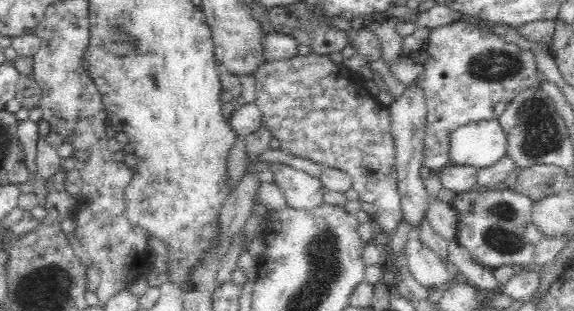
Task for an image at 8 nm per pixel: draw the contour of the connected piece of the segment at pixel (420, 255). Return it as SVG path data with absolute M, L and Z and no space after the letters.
M410 236L403 248L406 251L410 271L429 292L430 288L446 286L453 279L448 264L444 263L434 251L424 246L418 236Z

